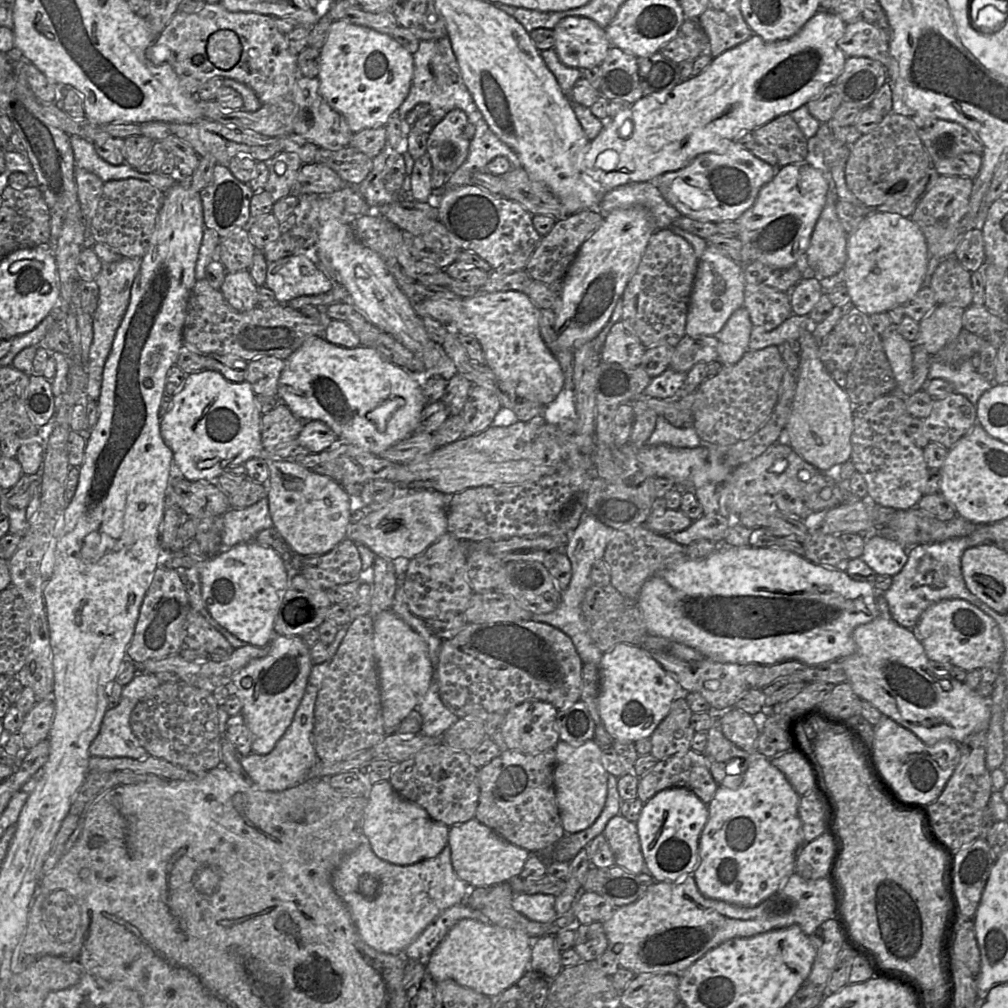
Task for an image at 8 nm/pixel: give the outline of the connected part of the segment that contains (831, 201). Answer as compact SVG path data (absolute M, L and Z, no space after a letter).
M829 169L823 173L829 184L826 203L804 253L809 270L819 281L843 270L847 259L848 237L836 213L839 198L835 182Z

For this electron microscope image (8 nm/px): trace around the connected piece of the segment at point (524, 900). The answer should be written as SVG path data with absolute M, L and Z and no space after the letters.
M516 893L512 900L512 907L535 922L549 923L558 917L553 895Z

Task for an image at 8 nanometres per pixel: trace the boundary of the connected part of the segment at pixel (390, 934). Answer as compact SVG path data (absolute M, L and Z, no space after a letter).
M366 840L342 860L334 870L331 880L335 892L349 909L363 941L375 950L388 954L402 954L406 947L444 910L466 901L472 888L475 888L455 874L448 844L434 858L400 866L378 858Z

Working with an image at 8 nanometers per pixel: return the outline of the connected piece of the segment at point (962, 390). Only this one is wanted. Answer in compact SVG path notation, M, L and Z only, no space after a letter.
M932 357L931 367L930 367L929 374L928 374L928 380L932 380L932 379L947 380L954 386L955 393L964 395L974 406L977 405L980 397L986 391L990 390L994 385L998 385L998 384L995 384L994 382L989 382L989 381L985 380L972 366L971 360L966 360L958 367L951 367L943 362L940 362L940 361L933 361L933 357Z

